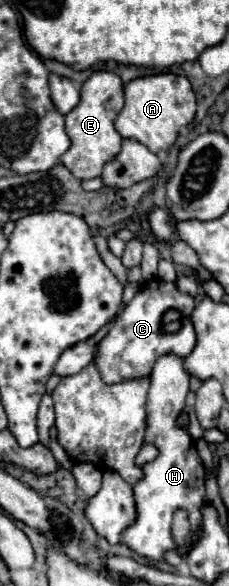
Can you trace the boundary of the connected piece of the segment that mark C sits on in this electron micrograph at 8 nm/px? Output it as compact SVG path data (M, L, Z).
M162 280L162 288L150 284L144 286L116 316L110 332L96 344L94 364L104 384L120 384L134 378L146 378L150 376L154 362L164 354L186 358L196 346L196 334L190 322L194 306L196 300L178 292L174 282Z

